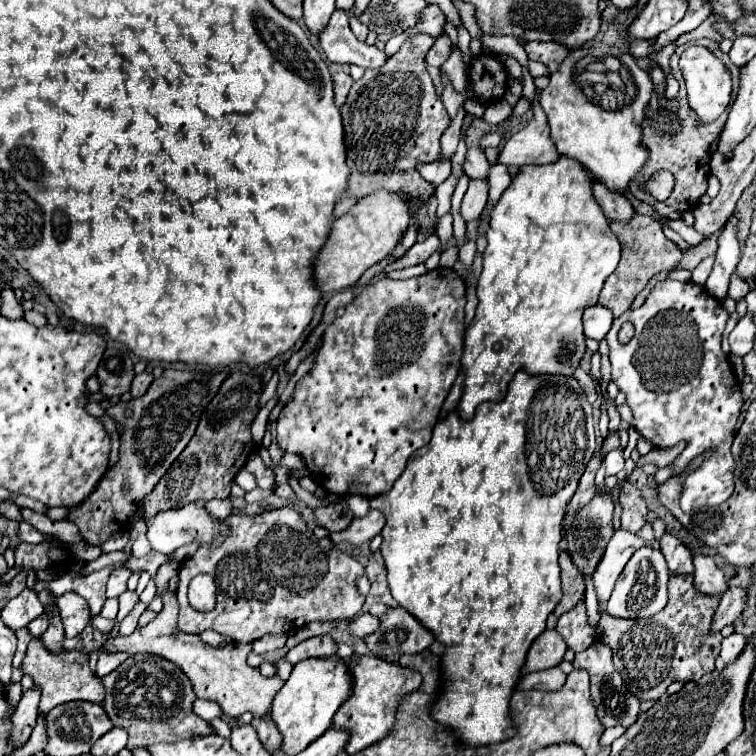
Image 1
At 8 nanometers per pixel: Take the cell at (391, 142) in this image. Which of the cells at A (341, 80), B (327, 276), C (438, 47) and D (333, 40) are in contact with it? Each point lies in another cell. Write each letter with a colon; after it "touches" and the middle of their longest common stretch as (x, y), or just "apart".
A: touches (347, 94)
B: touches (386, 190)
C: touches (426, 53)
D: touches (377, 66)

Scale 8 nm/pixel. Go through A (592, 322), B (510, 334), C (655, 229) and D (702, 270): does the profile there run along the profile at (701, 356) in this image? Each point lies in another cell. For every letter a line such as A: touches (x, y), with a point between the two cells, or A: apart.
A: touches (609, 328)
B: apart
C: touches (622, 313)
D: touches (697, 283)

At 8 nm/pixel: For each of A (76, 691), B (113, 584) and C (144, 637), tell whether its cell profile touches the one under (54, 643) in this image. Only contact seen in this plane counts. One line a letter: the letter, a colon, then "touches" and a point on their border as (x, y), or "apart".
A: touches (48, 649)
B: apart
C: apart

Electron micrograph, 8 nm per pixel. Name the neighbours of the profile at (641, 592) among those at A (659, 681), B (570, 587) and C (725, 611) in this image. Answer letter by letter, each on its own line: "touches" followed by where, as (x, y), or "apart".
A: touches (647, 616)
B: apart
C: apart

